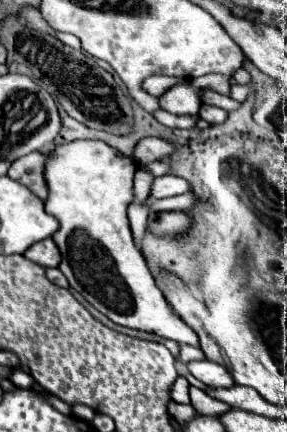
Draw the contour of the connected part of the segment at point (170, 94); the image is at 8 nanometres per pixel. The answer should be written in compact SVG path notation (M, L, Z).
M184 78L184 82L168 88L160 98L160 108L172 114L198 114L202 102L198 96L198 86L192 84L192 78Z

